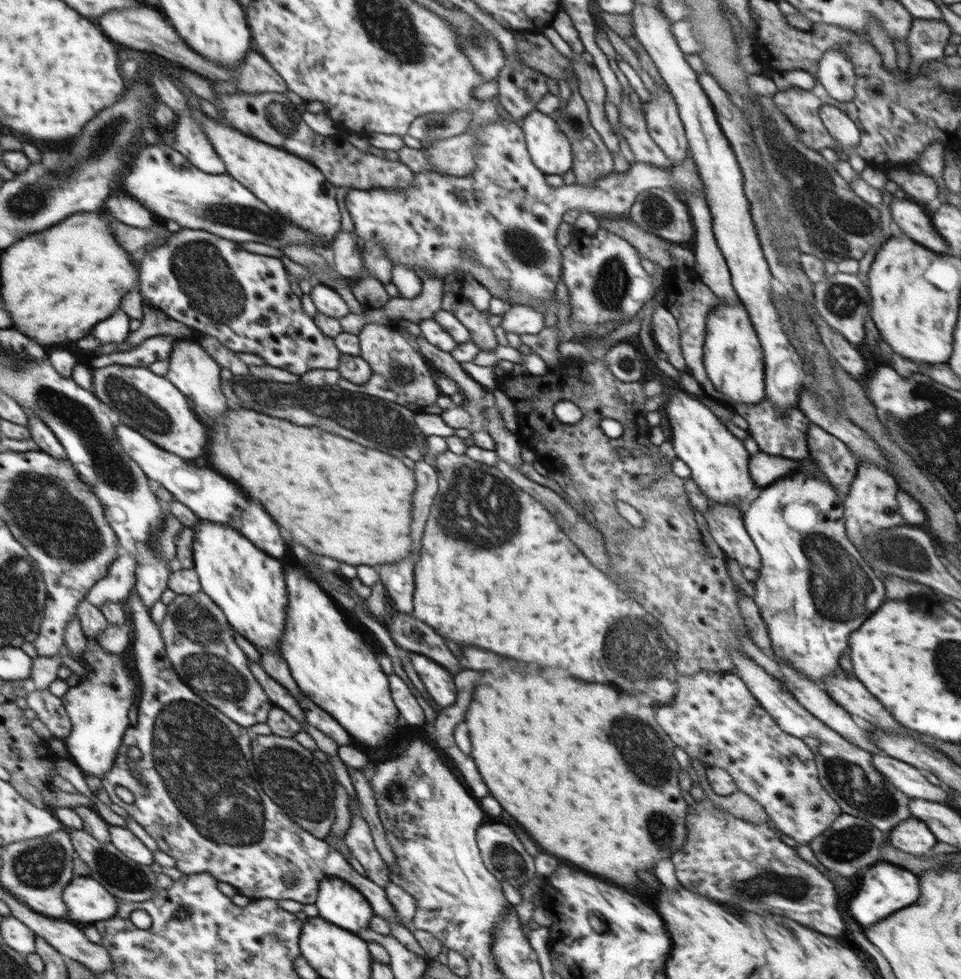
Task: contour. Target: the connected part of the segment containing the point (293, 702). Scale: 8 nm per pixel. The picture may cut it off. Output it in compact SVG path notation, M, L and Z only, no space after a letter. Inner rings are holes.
M249 660L250 670L268 695L268 698L273 703L274 707L285 710L292 718L294 718L304 730L304 723L306 723L305 712L300 708L296 698L294 698L286 688L278 684L267 672L263 669L261 663L252 662Z

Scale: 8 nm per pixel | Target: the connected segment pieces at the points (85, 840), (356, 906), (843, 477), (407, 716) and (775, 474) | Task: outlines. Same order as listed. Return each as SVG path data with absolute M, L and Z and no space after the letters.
M67 827L66 831L69 834L75 852L90 867L91 877L94 880L98 880L112 896L118 896L119 899L132 902L144 902L152 898L152 895L155 895L159 887L156 879L158 873L152 871L150 866L138 864L135 860L120 852L111 842L100 842L83 828Z
M341 878L320 882L315 905L324 921L354 935L368 929L374 915L366 897Z
M814 423L809 425L806 446L809 459L816 462L830 485L846 496L857 476L858 464L848 446Z
M389 672L388 680L391 695L400 711L402 722L404 721L407 727L426 724L427 721L426 716L424 716L424 711L422 711L412 690L408 688L408 684L393 672Z
M759 451L750 458L750 475L757 487L768 487L798 472L798 462Z

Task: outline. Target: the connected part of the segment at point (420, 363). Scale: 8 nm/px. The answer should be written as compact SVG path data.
M367 323L357 335L361 346L360 356L370 365L372 376L367 383L355 389L370 396L401 404L415 413L423 412L426 406L436 404L436 398L441 392L434 375L426 366L425 356L408 343L405 334L399 333L388 325Z

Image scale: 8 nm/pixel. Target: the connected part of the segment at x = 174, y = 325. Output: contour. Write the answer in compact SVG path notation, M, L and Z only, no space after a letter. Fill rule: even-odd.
M142 296L143 318L141 326L130 333L130 338L120 343L119 351L126 351L142 344L147 338L162 334L180 338L192 338L196 331L192 327L170 318L165 312L154 308L146 296Z

